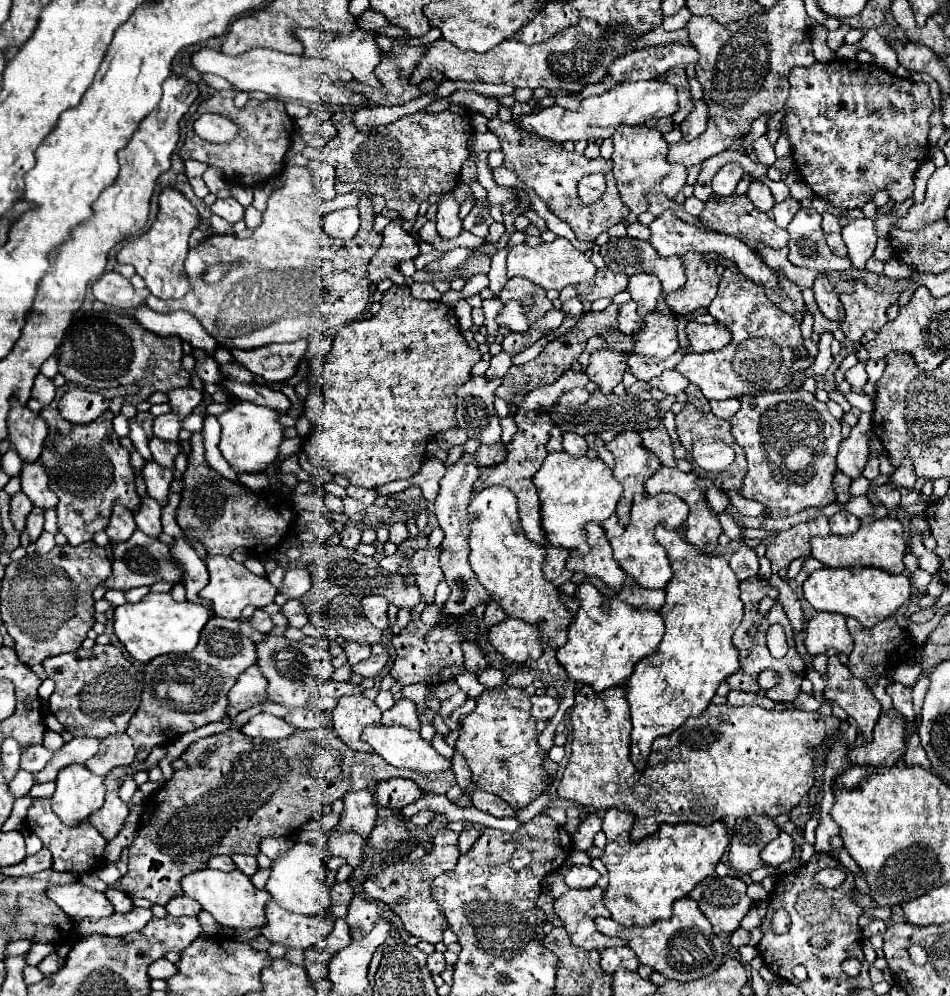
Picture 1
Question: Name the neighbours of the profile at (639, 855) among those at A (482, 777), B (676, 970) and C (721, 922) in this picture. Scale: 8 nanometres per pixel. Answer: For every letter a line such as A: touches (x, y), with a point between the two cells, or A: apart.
A: apart
B: touches (653, 922)
C: touches (699, 882)

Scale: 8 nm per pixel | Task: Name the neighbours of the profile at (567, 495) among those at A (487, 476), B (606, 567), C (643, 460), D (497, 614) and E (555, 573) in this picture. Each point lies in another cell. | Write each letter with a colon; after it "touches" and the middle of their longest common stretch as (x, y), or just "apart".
A: touches (538, 497)
B: touches (587, 550)
C: touches (622, 489)
D: apart
E: touches (557, 546)

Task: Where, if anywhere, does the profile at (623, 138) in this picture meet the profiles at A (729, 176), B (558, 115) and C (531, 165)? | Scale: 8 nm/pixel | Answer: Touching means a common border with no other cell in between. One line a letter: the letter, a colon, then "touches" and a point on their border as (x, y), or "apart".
A: apart
B: touches (625, 124)
C: touches (616, 187)

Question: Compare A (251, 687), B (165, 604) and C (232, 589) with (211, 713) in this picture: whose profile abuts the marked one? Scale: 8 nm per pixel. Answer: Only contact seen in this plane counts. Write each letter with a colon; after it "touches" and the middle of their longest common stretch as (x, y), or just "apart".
A: touches (236, 681)
B: touches (182, 652)
C: touches (226, 617)

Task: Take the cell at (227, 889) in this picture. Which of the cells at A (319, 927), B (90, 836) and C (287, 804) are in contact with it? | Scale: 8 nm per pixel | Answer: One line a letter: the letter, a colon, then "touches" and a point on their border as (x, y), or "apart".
A: touches (265, 913)
B: apart
C: touches (189, 874)

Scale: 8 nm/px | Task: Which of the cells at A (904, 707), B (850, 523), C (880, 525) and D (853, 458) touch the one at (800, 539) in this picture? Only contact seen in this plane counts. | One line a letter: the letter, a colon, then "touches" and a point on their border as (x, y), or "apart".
A: apart
B: touches (829, 525)
C: touches (815, 537)
D: apart

